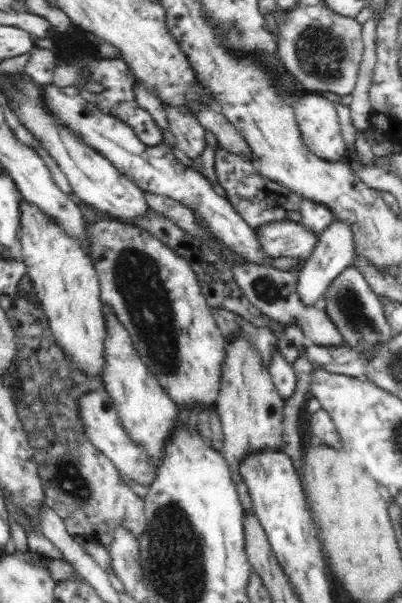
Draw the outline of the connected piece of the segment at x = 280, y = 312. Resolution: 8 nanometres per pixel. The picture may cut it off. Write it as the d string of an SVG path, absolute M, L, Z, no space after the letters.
M227 252L226 256L228 256L229 266L232 268L239 289L245 293L245 297L249 299L251 305L256 306L261 312L281 323L299 325L313 345L341 346L345 343L342 334L338 331L336 324L333 324L327 310L316 308L314 305L305 305L299 299L297 273L285 272L257 263L239 263L231 257L230 252Z

